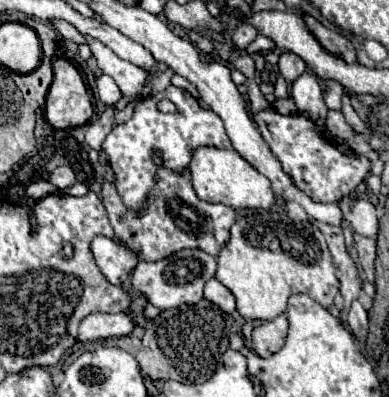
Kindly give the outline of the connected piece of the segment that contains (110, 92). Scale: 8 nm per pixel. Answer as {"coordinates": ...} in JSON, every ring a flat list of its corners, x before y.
{"coordinates":[[101,74,101,76,97,76,97,78,95,78,95,82,97,82,99,96,101,96,101,100,103,100,105,104,113,106,113,104,121,98,121,92,119,92,119,88,117,88,117,84,113,82,113,78,111,78,111,76]]}

